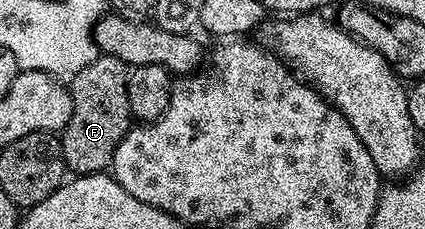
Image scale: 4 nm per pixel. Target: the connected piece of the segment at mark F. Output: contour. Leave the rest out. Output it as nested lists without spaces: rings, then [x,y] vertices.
[[[94,62],[68,85],[73,99],[71,118],[60,133],[65,167],[77,176],[96,176],[112,169],[115,150],[129,133],[131,113],[127,98],[129,72],[120,62]]]

